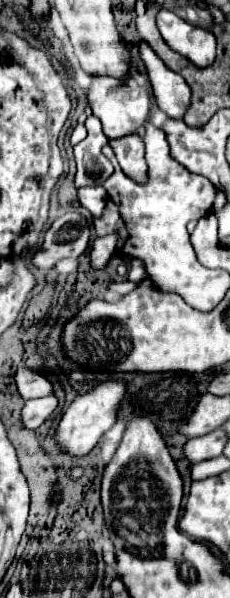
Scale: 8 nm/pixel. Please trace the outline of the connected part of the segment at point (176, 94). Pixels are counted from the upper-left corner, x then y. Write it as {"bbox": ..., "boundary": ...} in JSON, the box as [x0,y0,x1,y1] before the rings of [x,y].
{"bbox":[139,40,191,118],"boundary":[[[143,40],[139,42],[139,56],[147,68],[147,76],[149,76],[157,106],[169,118],[183,118],[191,98],[191,90],[187,82],[179,74],[171,72],[167,64],[163,64],[163,60],[159,60],[153,48]]]}

